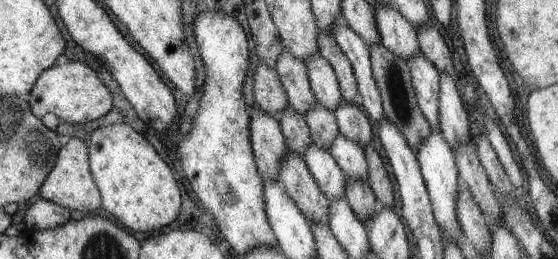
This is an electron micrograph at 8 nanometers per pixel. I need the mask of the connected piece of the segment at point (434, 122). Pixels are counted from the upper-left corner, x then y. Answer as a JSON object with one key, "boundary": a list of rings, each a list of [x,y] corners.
{"boundary":[[[421,53],[407,61],[418,106],[428,120],[430,129],[439,130],[440,74]]]}

